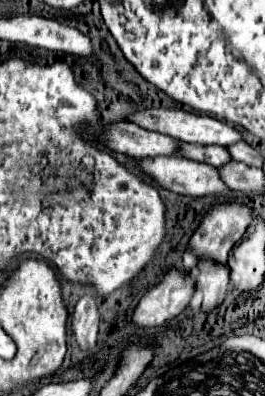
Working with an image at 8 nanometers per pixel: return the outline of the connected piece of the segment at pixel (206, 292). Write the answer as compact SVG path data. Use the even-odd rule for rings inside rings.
M199 261L197 269L197 289L203 293L201 309L209 313L223 301L229 289L229 269L227 265L211 265L211 261Z

